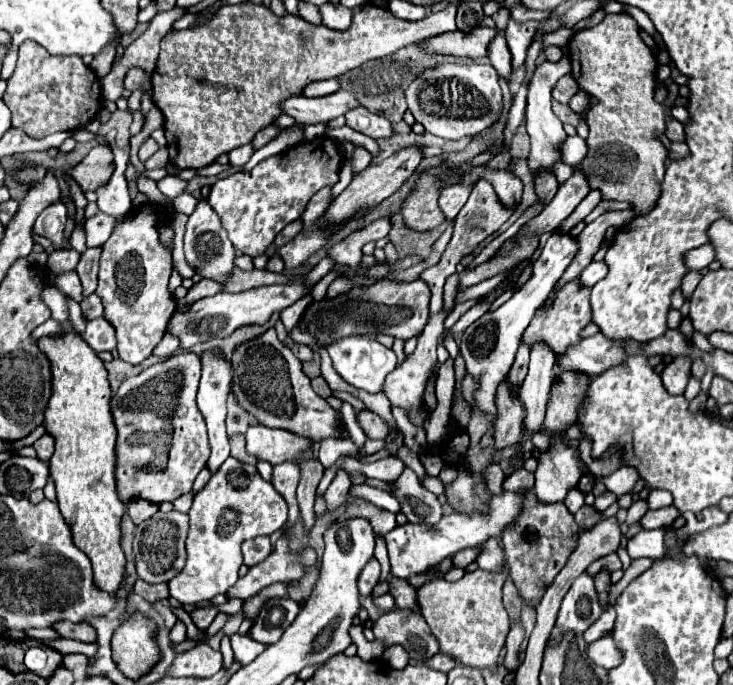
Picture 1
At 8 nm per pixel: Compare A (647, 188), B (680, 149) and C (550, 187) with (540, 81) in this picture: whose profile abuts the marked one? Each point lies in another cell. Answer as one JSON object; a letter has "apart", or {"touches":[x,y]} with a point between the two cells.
{"A":{"touches":[570,64]},"B":"apart","C":{"touches":[542,169]}}

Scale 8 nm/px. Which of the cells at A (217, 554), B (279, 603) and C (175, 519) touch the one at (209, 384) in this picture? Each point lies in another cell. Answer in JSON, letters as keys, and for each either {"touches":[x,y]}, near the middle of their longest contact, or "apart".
{"A":{"touches":[221,463]},"B":"apart","C":"apart"}

